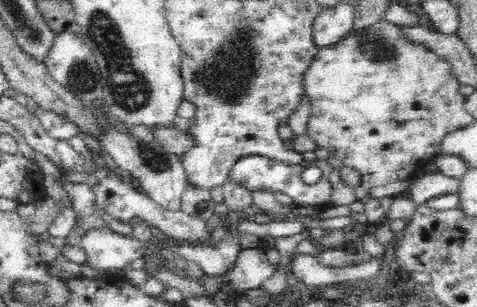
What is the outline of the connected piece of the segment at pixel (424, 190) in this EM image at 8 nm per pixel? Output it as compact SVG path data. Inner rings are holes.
M427 172L404 194L411 198L418 206L427 203L431 198L445 196L445 194L458 194L461 189L459 178L451 178L439 172Z

